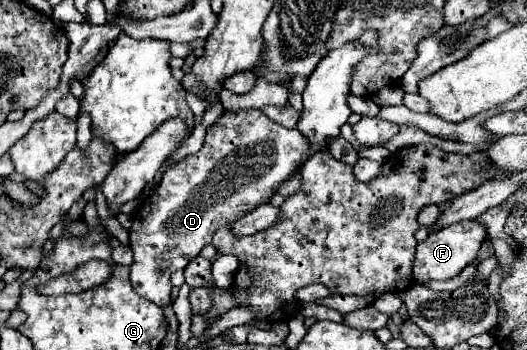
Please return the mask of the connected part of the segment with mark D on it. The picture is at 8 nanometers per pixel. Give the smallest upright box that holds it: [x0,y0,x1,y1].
[130,110,312,306]

